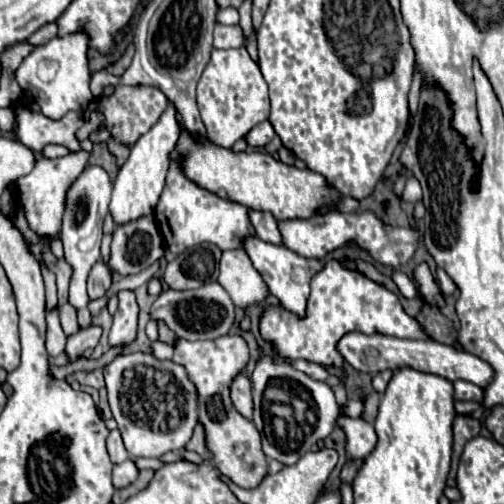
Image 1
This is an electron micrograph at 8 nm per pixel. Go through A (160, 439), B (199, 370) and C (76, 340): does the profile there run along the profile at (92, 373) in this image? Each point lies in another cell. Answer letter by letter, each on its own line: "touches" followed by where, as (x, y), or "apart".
A: touches (106, 365)
B: apart
C: touches (75, 360)

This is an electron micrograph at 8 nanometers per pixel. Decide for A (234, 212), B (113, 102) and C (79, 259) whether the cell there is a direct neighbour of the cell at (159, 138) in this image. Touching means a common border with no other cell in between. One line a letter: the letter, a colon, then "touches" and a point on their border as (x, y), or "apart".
A: touches (163, 187)
B: touches (151, 125)
C: touches (110, 198)

